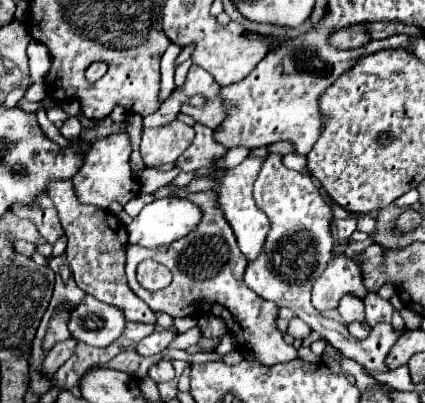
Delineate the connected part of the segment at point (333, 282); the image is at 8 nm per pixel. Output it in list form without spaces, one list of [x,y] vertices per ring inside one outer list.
[[[339,255],[331,259],[325,273],[313,285],[313,307],[317,311],[339,307],[339,299],[343,295],[355,295],[359,299],[367,297],[367,289],[363,285],[361,267],[351,261],[347,255]]]

